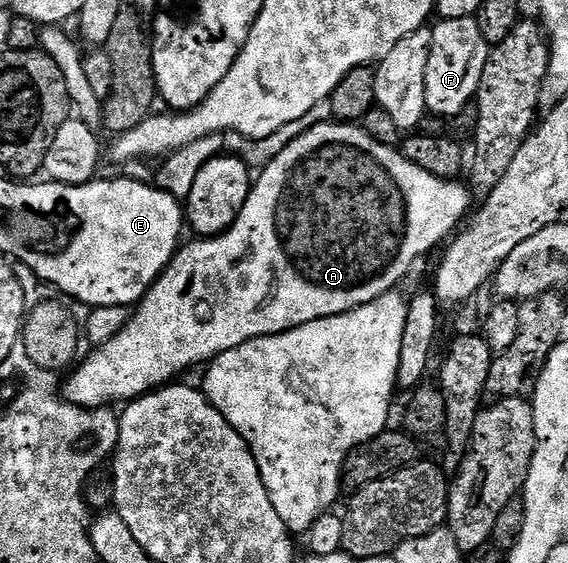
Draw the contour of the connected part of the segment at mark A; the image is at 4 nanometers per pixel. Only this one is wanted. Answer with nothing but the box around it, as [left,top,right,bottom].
[65,122,470,410]

